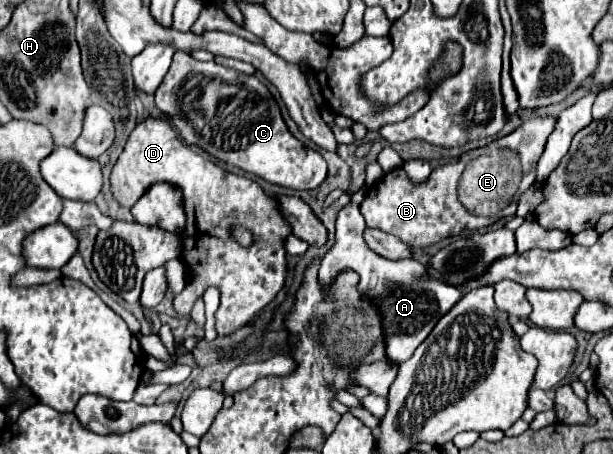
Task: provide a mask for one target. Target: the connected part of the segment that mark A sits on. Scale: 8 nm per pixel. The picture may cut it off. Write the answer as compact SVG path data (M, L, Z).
M347 204L337 218L335 244L329 248L327 256L319 264L319 288L323 296L329 296L329 288L335 282L335 276L345 268L353 268L359 274L357 290L367 302L371 302L379 310L385 338L385 356L389 362L401 364L413 356L415 348L429 336L439 318L445 316L459 302L459 298L463 298L463 294L455 286L431 278L427 274L427 266L413 258L391 262L375 254L367 248L363 240L363 230L365 220L359 212L359 206Z

